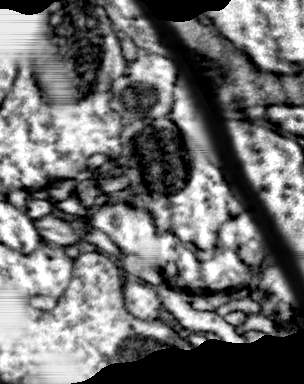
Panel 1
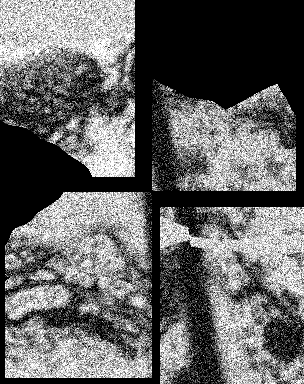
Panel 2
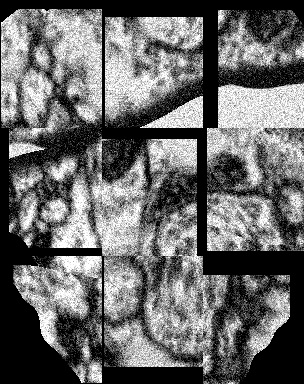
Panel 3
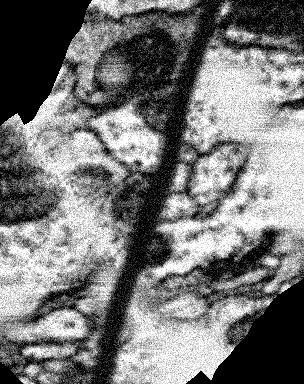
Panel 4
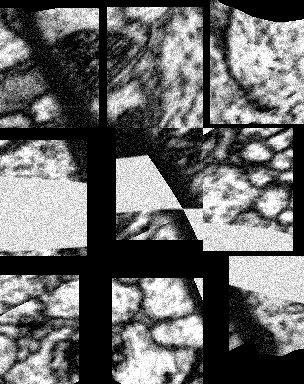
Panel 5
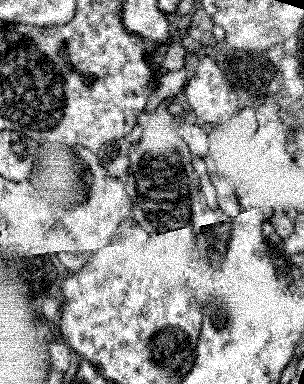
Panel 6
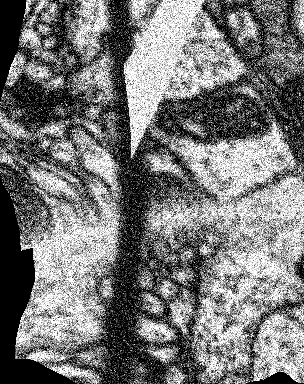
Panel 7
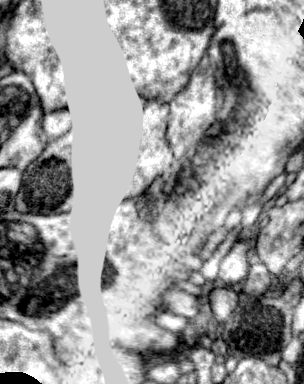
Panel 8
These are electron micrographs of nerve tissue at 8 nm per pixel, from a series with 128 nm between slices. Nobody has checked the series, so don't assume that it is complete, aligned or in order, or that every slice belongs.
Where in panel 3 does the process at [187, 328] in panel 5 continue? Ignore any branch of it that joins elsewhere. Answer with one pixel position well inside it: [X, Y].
[54, 208]

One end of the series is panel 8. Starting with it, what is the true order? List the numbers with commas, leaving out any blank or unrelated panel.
8, 6, 2, 4, 1, 7, 3, 5

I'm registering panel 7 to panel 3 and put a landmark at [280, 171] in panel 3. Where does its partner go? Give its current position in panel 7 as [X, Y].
[276, 90]

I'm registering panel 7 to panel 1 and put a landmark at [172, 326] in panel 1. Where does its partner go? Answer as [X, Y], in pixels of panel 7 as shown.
[31, 168]

